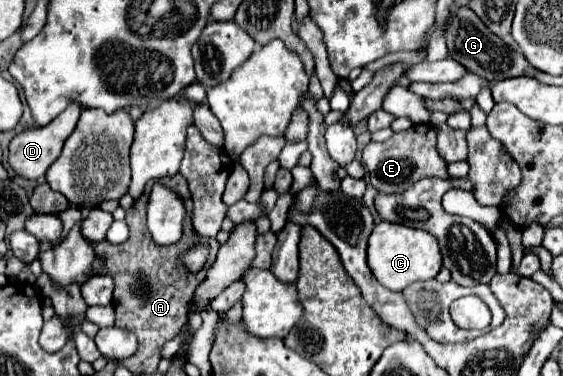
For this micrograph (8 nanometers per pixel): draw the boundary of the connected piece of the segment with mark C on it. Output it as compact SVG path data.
M381 221L375 225L371 237L369 237L369 249L367 249L367 263L377 277L377 281L391 289L391 291L403 291L407 285L415 281L427 281L433 279L441 269L441 253L439 243L435 241L435 235L403 227L399 223L387 223Z

